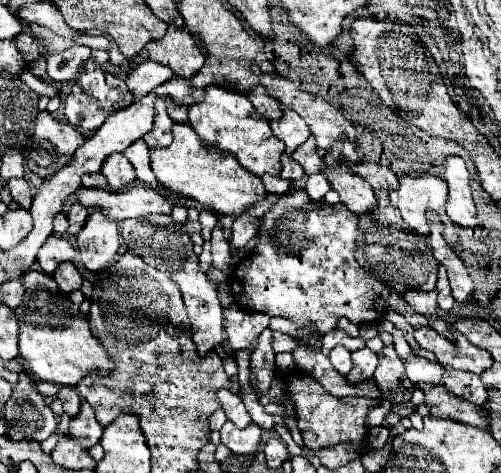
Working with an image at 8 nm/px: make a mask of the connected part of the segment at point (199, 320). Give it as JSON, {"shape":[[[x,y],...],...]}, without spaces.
{"shape":[[[186,260],[186,268],[182,268],[182,272],[174,272],[174,276],[170,276],[182,292],[184,298],[184,306],[188,310],[188,318],[190,318],[190,330],[192,330],[192,342],[196,344],[196,350],[200,356],[206,356],[208,352],[212,352],[218,344],[224,342],[224,326],[222,326],[222,306],[218,302],[216,296],[216,286],[210,284],[204,276],[204,272],[199,267],[198,260]]]}

